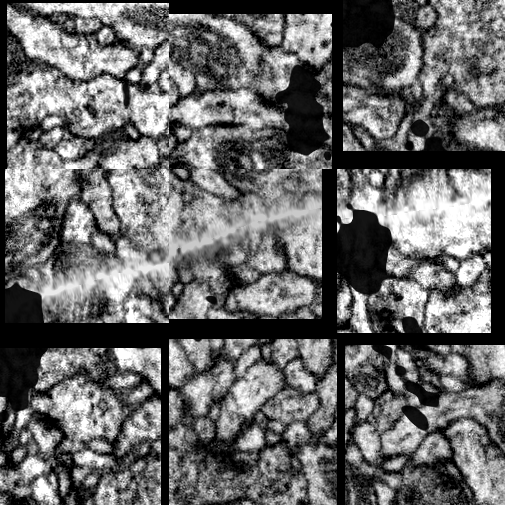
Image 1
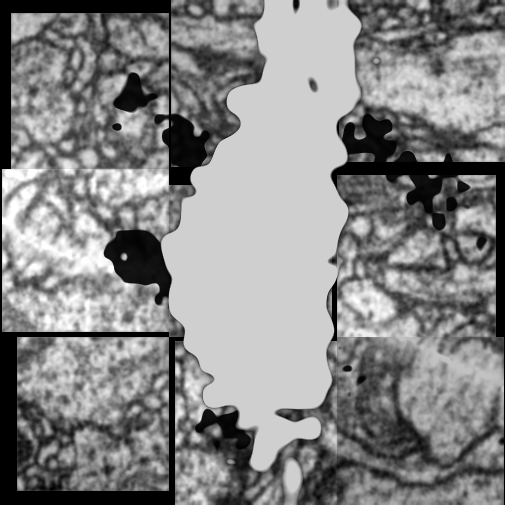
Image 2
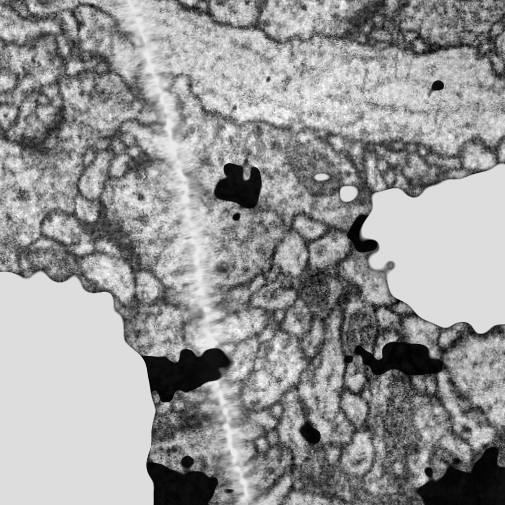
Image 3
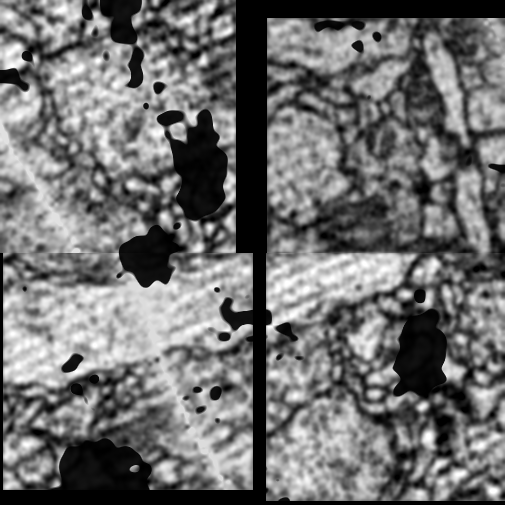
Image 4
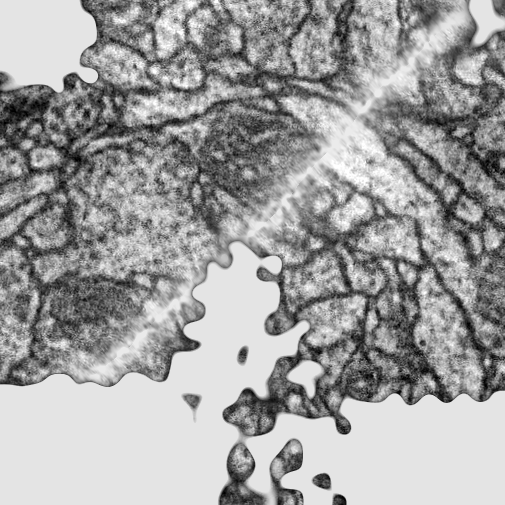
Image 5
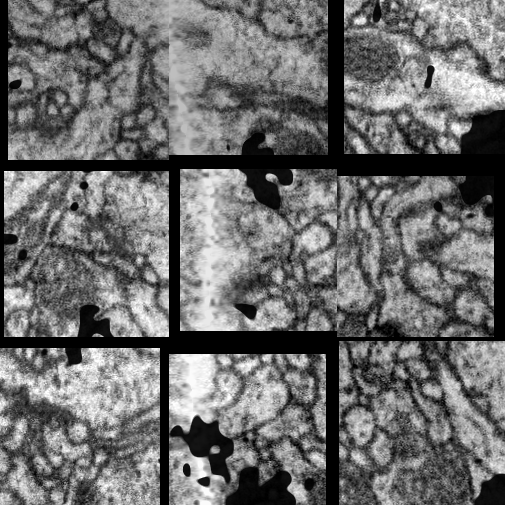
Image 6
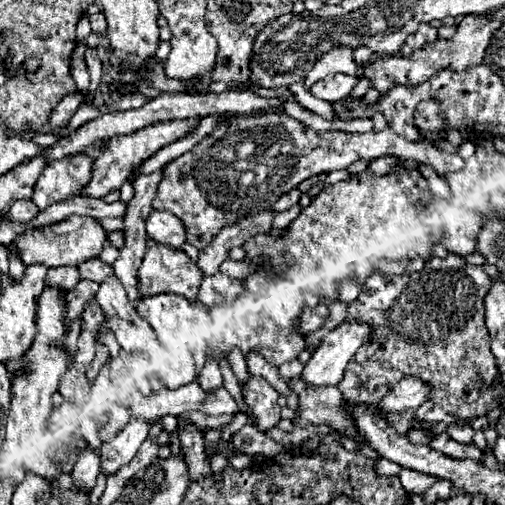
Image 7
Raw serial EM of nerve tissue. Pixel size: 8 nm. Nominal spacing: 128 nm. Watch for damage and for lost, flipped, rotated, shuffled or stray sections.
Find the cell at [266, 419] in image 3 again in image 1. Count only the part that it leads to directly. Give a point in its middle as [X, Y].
[289, 405]

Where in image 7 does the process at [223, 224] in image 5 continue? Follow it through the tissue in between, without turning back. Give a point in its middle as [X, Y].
[281, 222]

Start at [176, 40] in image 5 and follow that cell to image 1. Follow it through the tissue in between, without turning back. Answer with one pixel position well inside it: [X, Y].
[167, 54]

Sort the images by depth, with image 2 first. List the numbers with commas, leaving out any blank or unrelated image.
2, 4, 3, 6, 1, 7, 5

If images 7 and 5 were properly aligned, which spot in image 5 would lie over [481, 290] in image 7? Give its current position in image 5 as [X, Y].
[41, 289]

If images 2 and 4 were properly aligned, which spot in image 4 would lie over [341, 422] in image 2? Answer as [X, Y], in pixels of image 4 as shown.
[421, 199]

